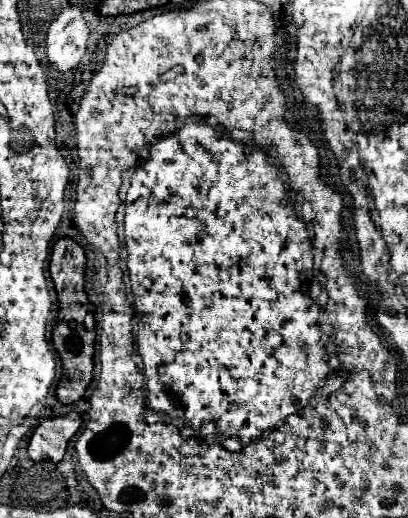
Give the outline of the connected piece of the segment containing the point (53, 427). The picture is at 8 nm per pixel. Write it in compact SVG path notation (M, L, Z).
M53 417L45 419L29 439L29 457L31 461L41 461L49 457L53 463L59 463L65 455L67 443L77 433L81 425L81 417Z

